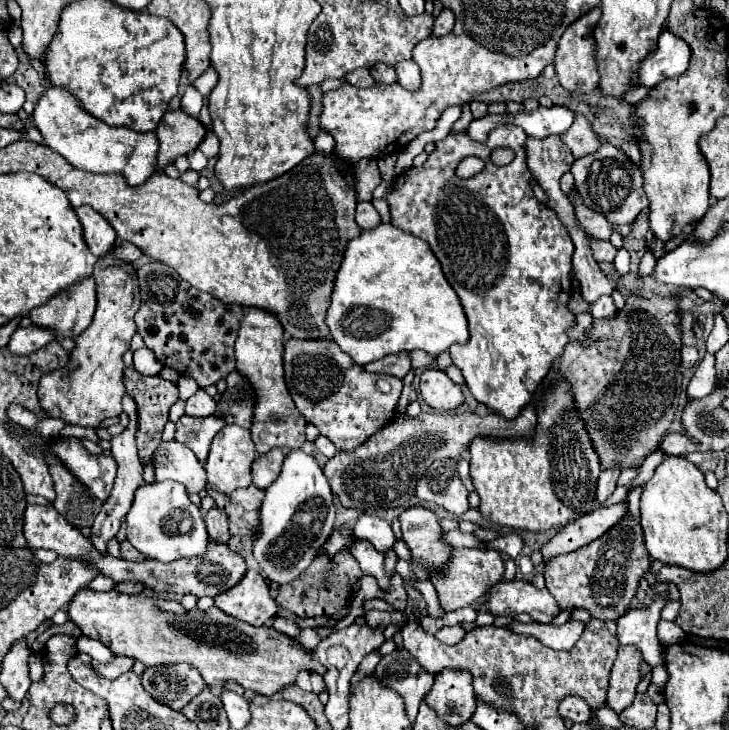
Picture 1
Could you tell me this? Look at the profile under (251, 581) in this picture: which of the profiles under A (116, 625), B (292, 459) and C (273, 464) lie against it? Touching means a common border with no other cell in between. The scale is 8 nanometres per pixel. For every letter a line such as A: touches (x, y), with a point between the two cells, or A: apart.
A: touches (238, 618)
B: touches (263, 574)
C: apart

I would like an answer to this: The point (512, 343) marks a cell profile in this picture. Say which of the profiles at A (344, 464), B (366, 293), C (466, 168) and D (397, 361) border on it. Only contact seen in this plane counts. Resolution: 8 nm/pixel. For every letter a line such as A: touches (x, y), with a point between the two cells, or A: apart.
A: touches (516, 416)
B: touches (444, 277)
C: touches (476, 172)
D: apart

